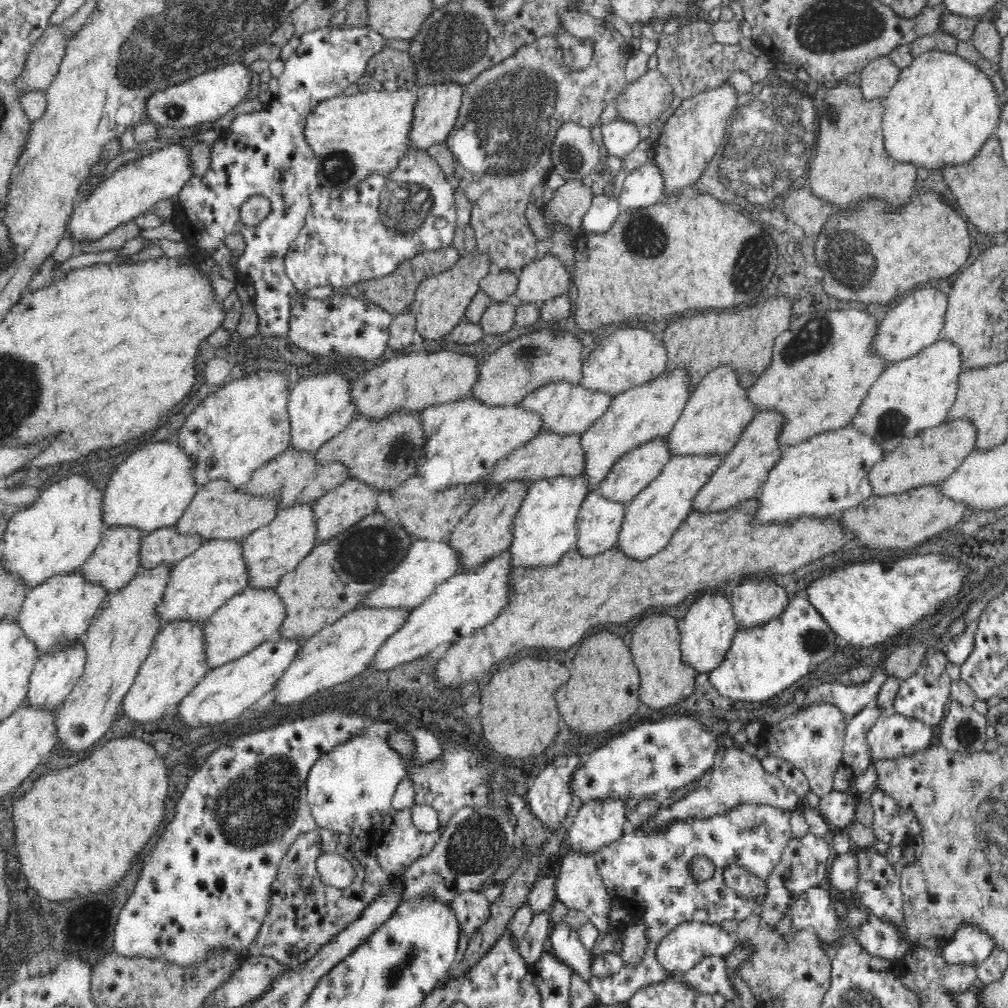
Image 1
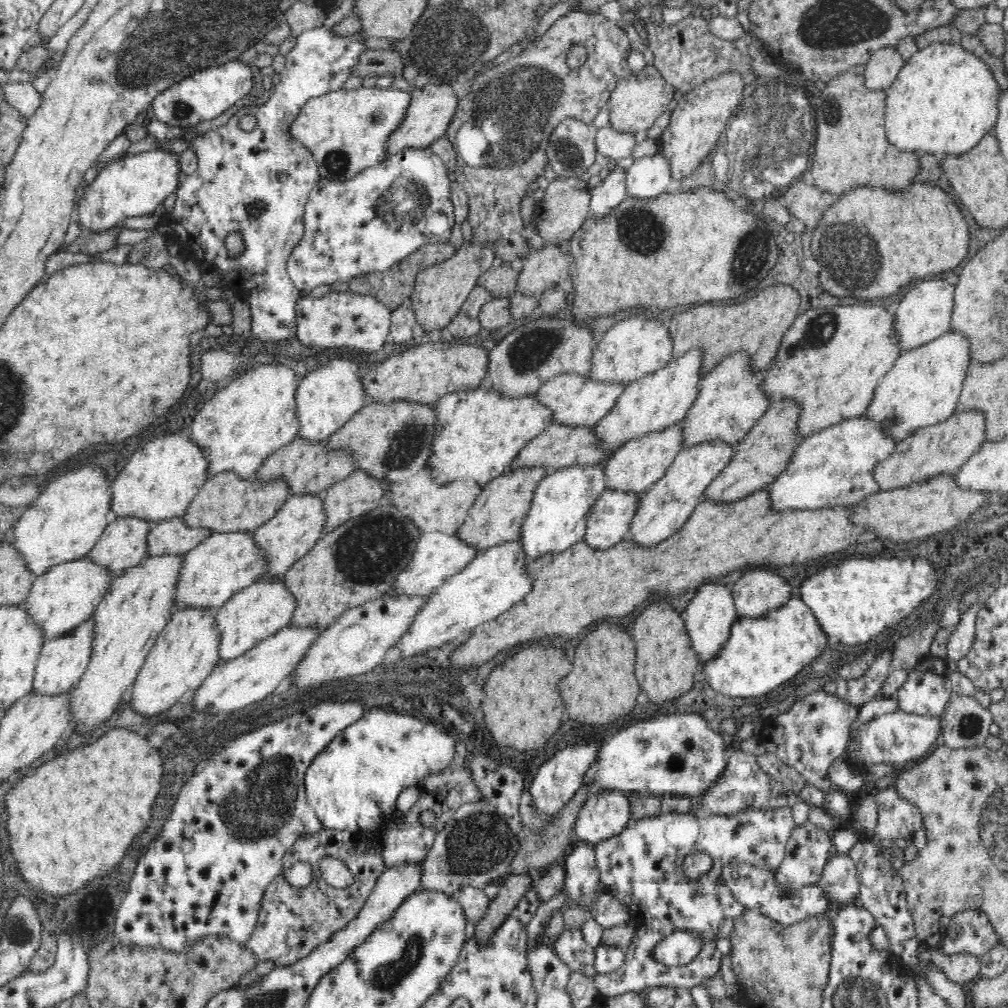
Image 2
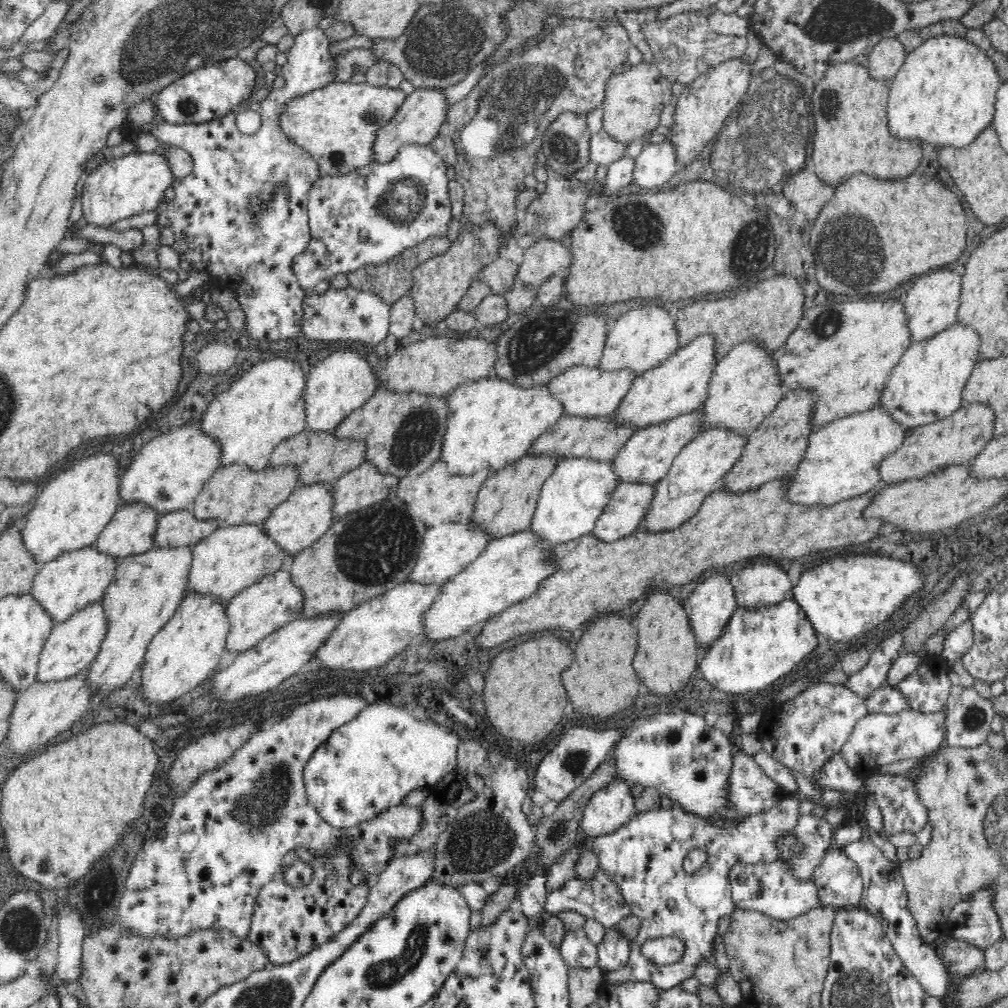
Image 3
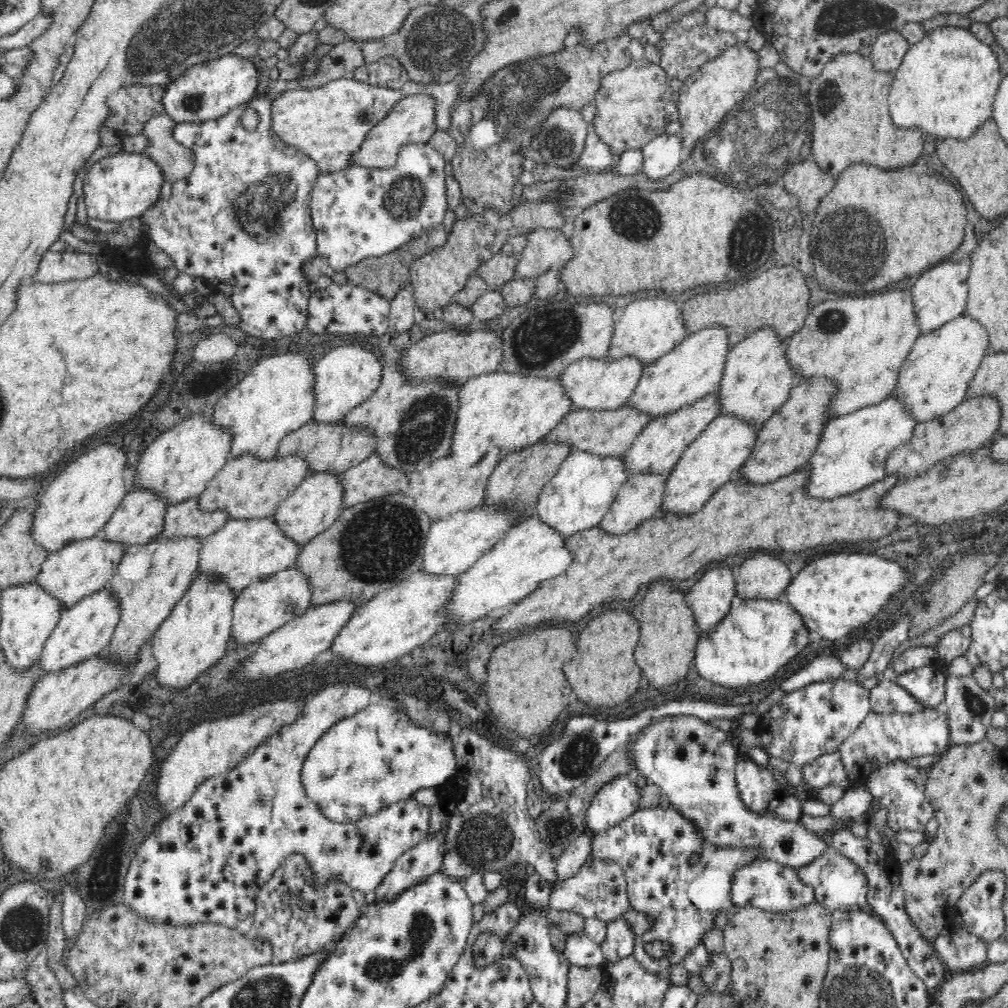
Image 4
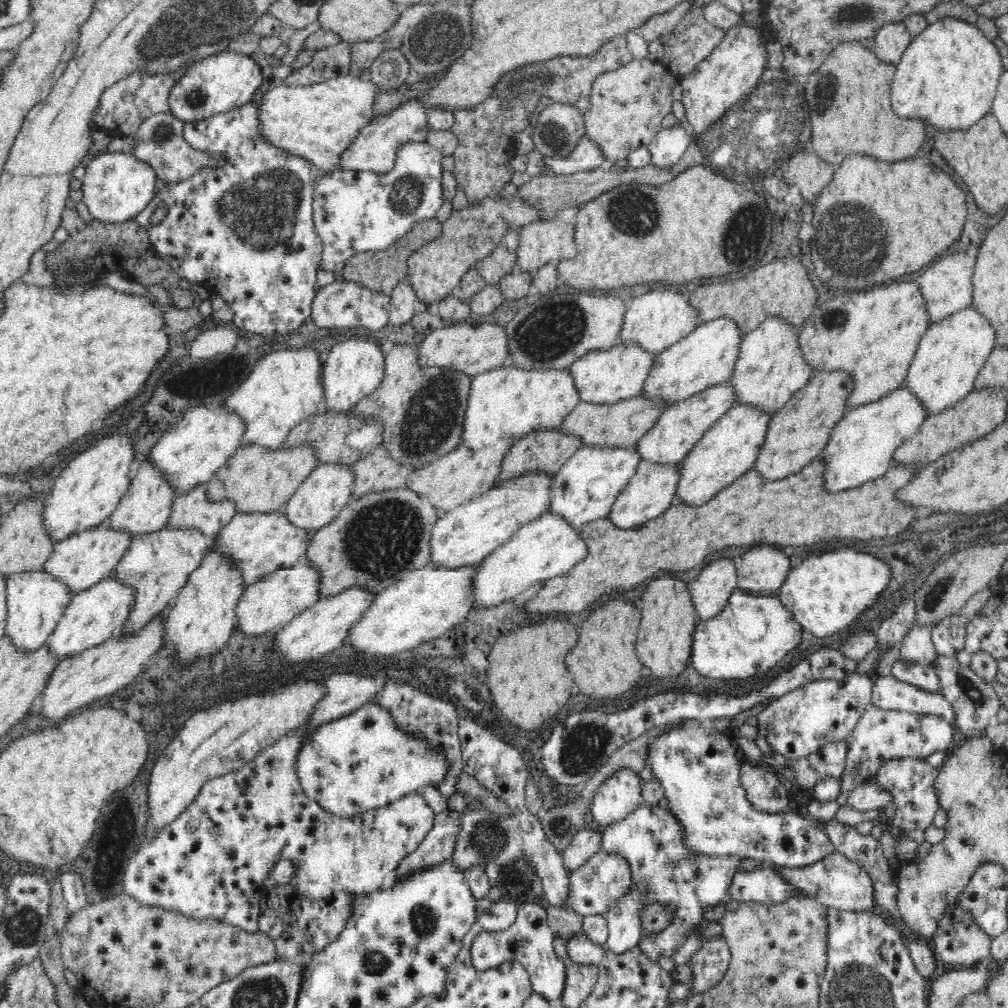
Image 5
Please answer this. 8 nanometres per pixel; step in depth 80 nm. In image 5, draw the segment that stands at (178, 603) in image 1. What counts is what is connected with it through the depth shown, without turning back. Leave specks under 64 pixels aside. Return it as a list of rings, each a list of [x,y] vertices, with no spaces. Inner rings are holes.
[[[286,511],[237,512],[230,524],[217,535],[218,551],[234,556],[238,568],[242,569],[246,587],[259,582],[266,574],[281,568],[290,568],[306,557],[314,531],[300,527],[290,520]]]

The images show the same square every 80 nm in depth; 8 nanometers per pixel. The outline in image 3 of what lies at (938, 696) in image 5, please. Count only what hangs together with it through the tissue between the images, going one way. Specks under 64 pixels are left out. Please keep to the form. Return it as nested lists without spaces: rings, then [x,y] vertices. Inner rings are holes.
[[[887,680],[880,688],[869,692],[866,697],[866,705],[870,713],[897,714],[911,709],[904,693],[897,685],[891,685]]]

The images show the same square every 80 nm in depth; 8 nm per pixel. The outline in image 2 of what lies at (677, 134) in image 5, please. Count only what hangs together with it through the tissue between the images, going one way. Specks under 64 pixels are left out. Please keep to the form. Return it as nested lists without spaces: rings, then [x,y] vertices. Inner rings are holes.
[[[660,147],[654,154],[642,156],[635,160],[627,171],[627,196],[655,197],[668,192],[669,180],[672,177],[670,159]]]

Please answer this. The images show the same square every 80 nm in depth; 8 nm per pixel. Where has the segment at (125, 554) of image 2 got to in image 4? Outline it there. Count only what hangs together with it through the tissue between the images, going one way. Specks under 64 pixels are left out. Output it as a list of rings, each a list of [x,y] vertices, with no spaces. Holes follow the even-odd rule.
[[[136,485],[128,488],[126,497],[120,502],[118,509],[114,511],[103,527],[102,535],[106,539],[112,539],[112,541],[124,541],[126,546],[147,543],[152,537],[162,533],[164,516],[166,516],[168,507],[167,500],[150,487]]]

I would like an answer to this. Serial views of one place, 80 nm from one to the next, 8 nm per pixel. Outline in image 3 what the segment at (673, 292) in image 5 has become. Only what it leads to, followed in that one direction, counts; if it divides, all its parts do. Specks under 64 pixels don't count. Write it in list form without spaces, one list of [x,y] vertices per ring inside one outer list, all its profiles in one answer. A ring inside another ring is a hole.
[[[654,302],[632,303],[627,312],[610,324],[600,367],[608,370],[630,367],[636,374],[640,374],[646,369],[658,366],[679,347],[676,320],[672,321],[672,316],[662,304],[658,306]]]

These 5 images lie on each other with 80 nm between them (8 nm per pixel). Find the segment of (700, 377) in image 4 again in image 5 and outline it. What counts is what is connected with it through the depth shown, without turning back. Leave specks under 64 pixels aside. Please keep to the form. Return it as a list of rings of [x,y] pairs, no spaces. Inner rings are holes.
[[[731,316],[701,322],[688,336],[657,355],[641,394],[664,397],[672,404],[703,388],[732,378],[740,360],[744,336],[741,325]]]

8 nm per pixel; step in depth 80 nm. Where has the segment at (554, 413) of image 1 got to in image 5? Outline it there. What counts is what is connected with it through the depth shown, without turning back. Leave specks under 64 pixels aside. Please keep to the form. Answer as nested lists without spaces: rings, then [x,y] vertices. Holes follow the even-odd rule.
[[[622,341],[607,349],[590,349],[571,364],[580,400],[592,403],[615,403],[640,395],[657,359],[656,353],[634,341]]]

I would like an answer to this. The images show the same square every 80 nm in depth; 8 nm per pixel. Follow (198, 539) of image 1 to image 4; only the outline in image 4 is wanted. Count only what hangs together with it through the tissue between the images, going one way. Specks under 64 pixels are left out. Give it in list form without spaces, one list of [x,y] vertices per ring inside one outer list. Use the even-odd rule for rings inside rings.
[[[201,498],[169,504],[162,535],[194,535],[205,539],[218,532],[230,520],[228,509],[202,509]]]

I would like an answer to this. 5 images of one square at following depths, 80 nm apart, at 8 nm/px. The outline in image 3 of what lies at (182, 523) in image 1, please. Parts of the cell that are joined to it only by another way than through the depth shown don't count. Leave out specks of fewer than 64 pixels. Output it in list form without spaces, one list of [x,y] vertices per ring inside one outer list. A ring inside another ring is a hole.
[[[246,464],[223,466],[204,484],[202,492],[194,502],[194,515],[198,519],[220,519],[223,525],[262,525],[272,511],[290,497],[300,484],[299,479],[300,468],[292,464],[269,465],[262,469],[252,469]]]

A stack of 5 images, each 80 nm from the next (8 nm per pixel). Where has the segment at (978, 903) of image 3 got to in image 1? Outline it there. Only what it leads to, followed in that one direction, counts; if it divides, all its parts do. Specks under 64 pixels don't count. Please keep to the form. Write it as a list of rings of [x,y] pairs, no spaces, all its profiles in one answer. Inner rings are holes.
[[[960,924],[939,952],[948,963],[978,964],[990,956],[995,946],[995,941],[985,928]]]

